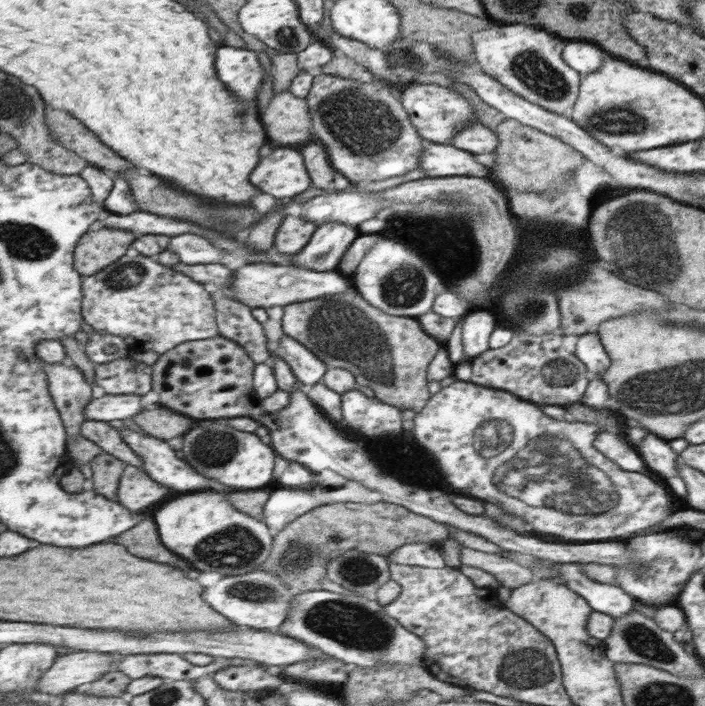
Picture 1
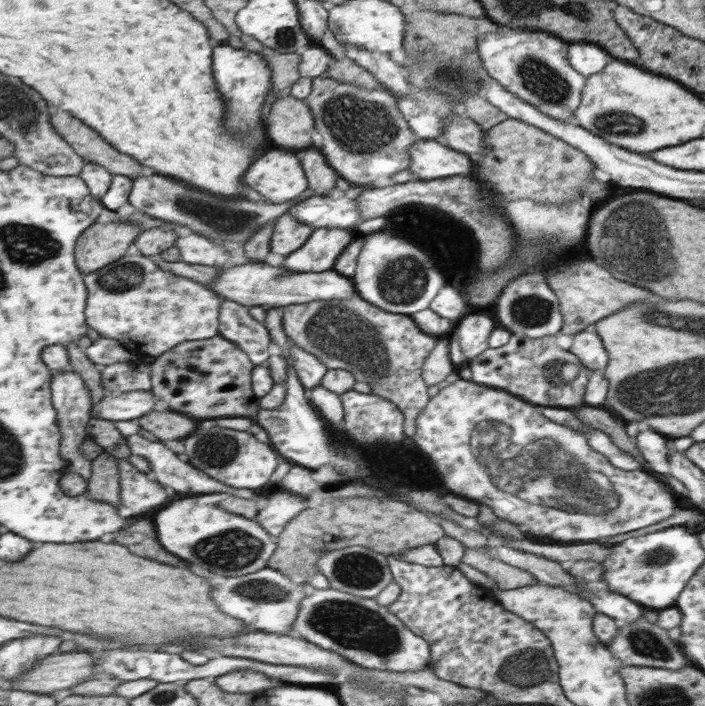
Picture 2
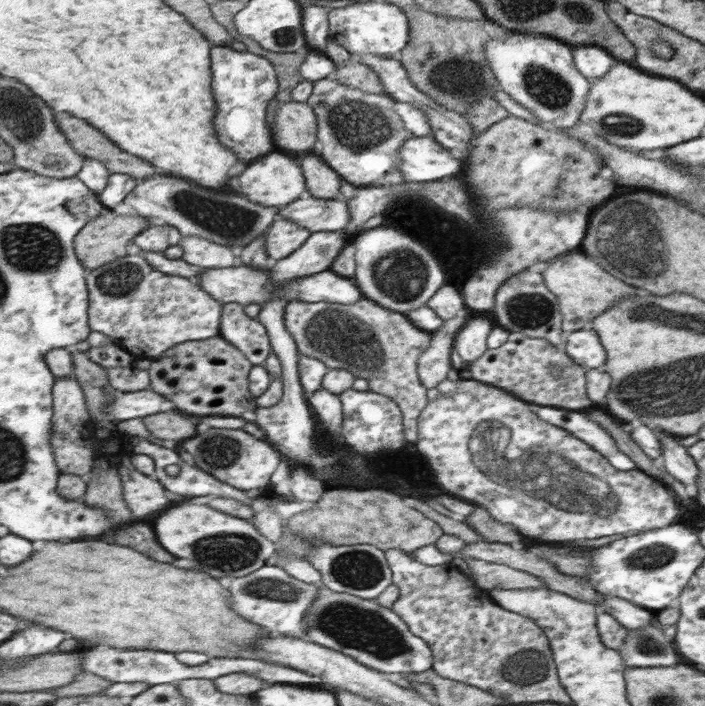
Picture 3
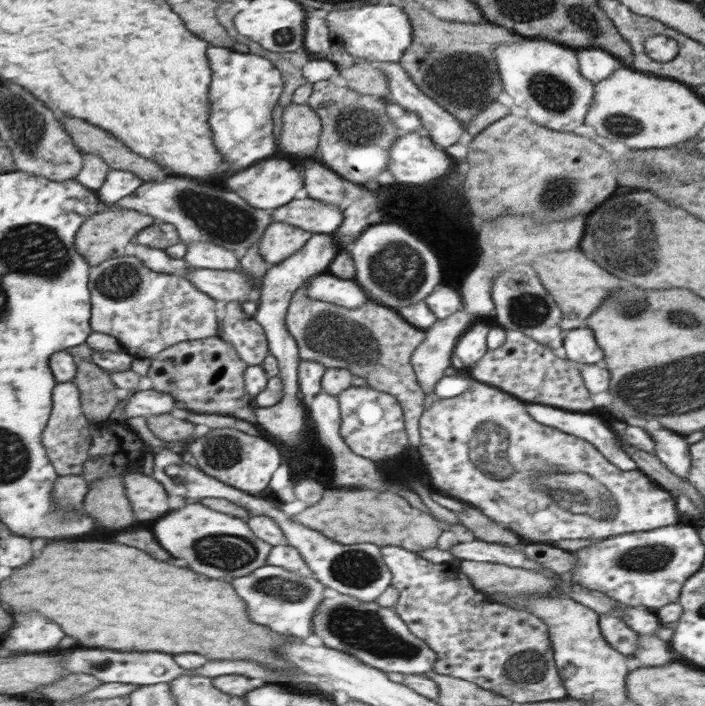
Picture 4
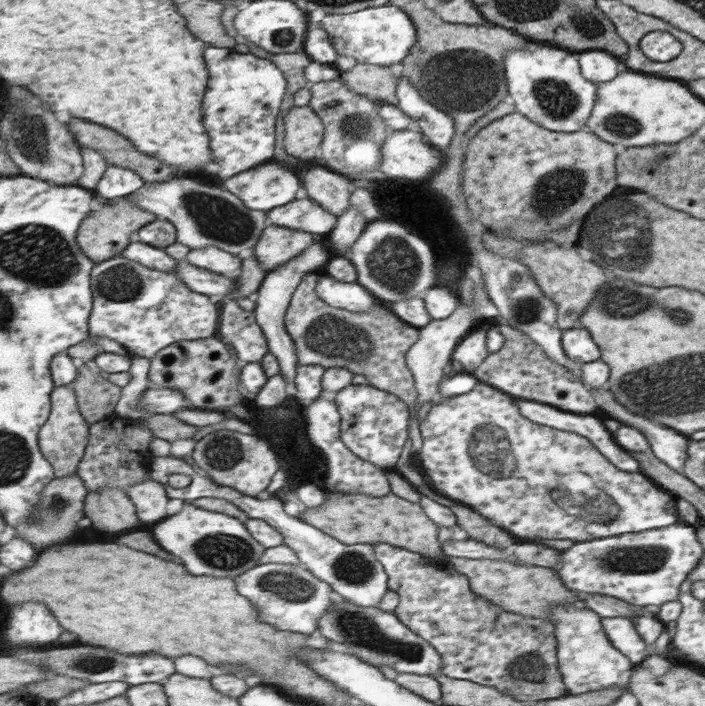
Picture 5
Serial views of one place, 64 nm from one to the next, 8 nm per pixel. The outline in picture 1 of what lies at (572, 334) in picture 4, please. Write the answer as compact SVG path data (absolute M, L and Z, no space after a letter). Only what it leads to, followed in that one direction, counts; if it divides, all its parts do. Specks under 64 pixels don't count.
M586 333L578 337L574 354L586 365L589 375L604 374L611 360L597 333Z

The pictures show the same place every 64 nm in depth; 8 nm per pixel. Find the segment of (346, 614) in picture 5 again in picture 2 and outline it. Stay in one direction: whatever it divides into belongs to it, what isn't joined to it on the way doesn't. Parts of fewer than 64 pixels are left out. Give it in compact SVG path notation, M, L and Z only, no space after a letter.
M331 588L310 589L307 596L300 600L300 612L289 634L334 651L366 670L412 672L429 668L431 662L429 644L406 627L388 607L380 606L375 599L362 598Z

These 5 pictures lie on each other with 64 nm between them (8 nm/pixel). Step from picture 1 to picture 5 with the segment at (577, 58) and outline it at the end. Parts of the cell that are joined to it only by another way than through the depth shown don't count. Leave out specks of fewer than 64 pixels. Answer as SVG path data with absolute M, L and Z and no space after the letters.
M602 50L580 51L579 64L583 76L593 83L608 82L626 70L621 58Z

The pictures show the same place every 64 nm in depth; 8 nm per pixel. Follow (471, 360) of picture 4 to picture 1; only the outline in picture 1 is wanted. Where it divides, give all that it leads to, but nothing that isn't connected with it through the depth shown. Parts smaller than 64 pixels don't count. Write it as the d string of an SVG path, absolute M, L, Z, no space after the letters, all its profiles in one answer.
M474 312L462 324L464 357L471 359L489 349L490 335L497 328L496 320L488 312Z

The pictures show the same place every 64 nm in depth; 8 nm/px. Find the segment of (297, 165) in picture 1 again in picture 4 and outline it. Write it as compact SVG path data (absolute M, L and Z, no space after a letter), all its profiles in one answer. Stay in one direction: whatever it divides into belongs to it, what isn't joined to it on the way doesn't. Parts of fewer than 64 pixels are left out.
M272 156L268 160L260 160L260 163L228 176L224 188L236 192L237 196L244 198L254 208L262 208L262 210L272 208L274 210L278 206L294 202L296 192L302 190L305 184L306 180L302 180L302 176L296 172L296 168L288 160L282 160L280 156Z

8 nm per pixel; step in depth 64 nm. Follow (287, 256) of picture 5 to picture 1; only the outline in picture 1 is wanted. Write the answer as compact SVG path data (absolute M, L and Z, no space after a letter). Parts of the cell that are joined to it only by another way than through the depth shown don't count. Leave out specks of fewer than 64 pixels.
M286 215L276 232L273 250L279 254L296 254L303 251L310 243L310 236L315 234L317 227L313 220L307 222L302 217Z

